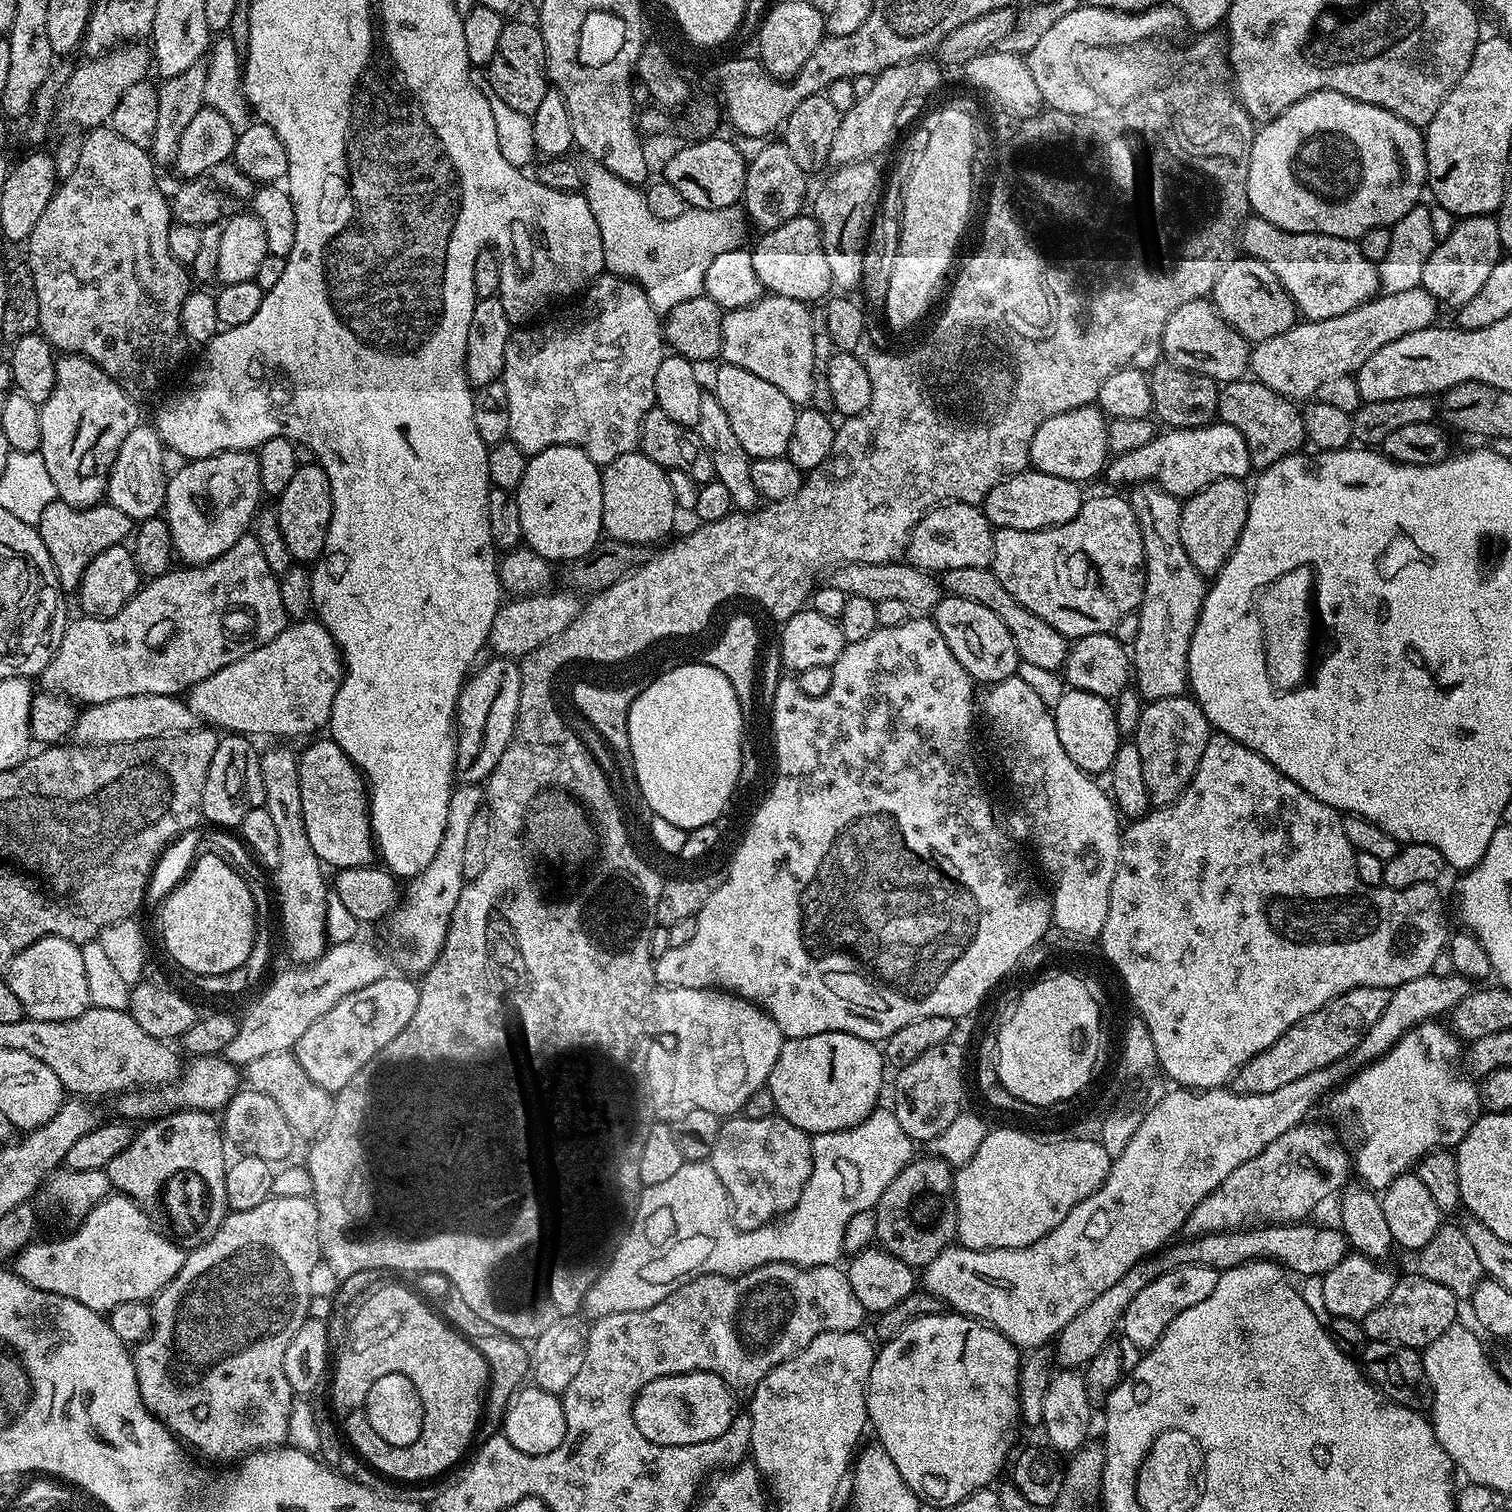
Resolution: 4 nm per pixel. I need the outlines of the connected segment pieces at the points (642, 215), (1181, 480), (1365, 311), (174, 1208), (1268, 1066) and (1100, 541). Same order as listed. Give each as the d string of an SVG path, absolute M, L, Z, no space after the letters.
M592 162L582 172L582 195L590 202L598 234L602 234L605 269L614 276L627 276L642 286L650 306L661 314L674 310L680 302L704 292L704 275L710 262L726 250L741 247L746 216L739 207L722 210L687 207L678 218L662 221L650 214L646 196L637 185L627 184L618 174L610 174Z
M1213 422L1204 428L1168 428L1161 431L1146 446L1119 453L1107 465L1106 477L1112 484L1127 486L1151 482L1172 496L1187 498L1222 478L1244 480L1247 472L1252 471L1246 438L1242 438L1234 426Z
M1421 286L1401 292L1384 292L1368 300L1362 306L1350 310L1350 314L1340 314L1338 318L1297 322L1290 330L1269 340L1261 340L1251 349L1251 375L1261 384L1270 386L1270 390L1286 397L1287 400L1307 401L1309 398L1315 397L1318 386L1322 386L1322 382L1330 382L1330 378L1355 374L1364 365L1366 358L1370 358L1370 354L1374 354L1378 350L1382 350L1382 346L1386 346L1406 334L1414 334L1414 330L1433 327L1437 323L1436 308L1438 309L1437 300Z
M189 1108L183 1112L168 1112L145 1124L148 1125L141 1132L139 1129L133 1135L130 1146L126 1146L118 1158L108 1163L106 1171L109 1185L117 1193L129 1196L181 1248L191 1250L199 1244L205 1244L214 1238L218 1226L222 1226L230 1211L226 1202L226 1141L221 1121L211 1112Z
M1355 988L1326 1002L1326 1006L1290 1026L1290 1030L1286 1030L1286 1034L1282 1034L1282 1038L1278 1038L1274 1046L1262 1050L1262 1054L1243 1064L1234 1077L1235 1091L1270 1094L1270 1090L1278 1090L1290 1082L1298 1082L1302 1074L1310 1074L1328 1064L1351 1057L1364 1032L1370 1030L1370 1026L1374 1026L1378 1018L1382 1018L1382 1010L1386 1010L1386 1002L1390 1002L1391 997L1391 991L1386 988Z
M1089 495L1070 522L1053 528L1027 532L998 528L992 533L992 573L1006 586L1022 607L1038 614L1042 622L1054 626L1058 634L1079 638L1112 632L1121 618L1139 609L1144 597L1144 547L1142 530L1132 509L1132 503L1121 496Z

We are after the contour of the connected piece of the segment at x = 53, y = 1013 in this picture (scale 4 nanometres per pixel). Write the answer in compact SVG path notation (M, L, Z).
M47 936L34 942L10 962L6 979L25 1013L34 1019L72 1020L90 1007L83 954L69 940Z

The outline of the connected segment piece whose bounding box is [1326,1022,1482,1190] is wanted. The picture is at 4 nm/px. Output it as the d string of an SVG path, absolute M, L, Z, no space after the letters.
M1429 1022L1427 1024L1419 1024L1417 1028L1412 1028L1408 1032L1404 1033L1404 1036L1395 1046L1389 1050L1385 1056L1380 1056L1377 1060L1373 1060L1372 1063L1363 1065L1359 1069L1360 1072L1349 1075L1347 1079L1343 1081L1327 1097L1326 1105L1328 1104L1328 1112L1337 1120L1340 1124L1349 1124L1354 1131L1360 1132L1360 1145L1356 1148L1356 1156L1354 1152L1354 1172L1361 1176L1363 1187L1370 1188L1373 1190L1383 1190L1390 1186L1390 1182L1394 1182L1396 1176L1400 1176L1404 1172L1409 1171L1422 1157L1428 1152L1434 1152L1437 1150L1452 1150L1455 1149L1457 1144L1462 1142L1462 1138L1471 1130L1474 1126L1474 1122L1482 1114L1482 1092L1478 1087L1475 1079L1467 1080L1462 1073L1456 1069L1456 1059L1462 1056L1461 1041L1458 1039L1455 1032L1452 1031L1451 1027L1445 1026L1444 1028L1440 1025L1440 1022Z

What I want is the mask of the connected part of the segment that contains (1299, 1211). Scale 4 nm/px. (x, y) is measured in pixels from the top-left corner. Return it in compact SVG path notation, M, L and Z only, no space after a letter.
M1312 1123L1294 1125L1282 1138L1274 1138L1262 1154L1250 1158L1250 1162L1242 1162L1230 1178L1190 1210L1183 1231L1194 1237L1244 1230L1252 1225L1300 1222L1311 1217L1308 1215L1323 1200L1335 1197L1349 1183L1350 1156L1328 1129Z

